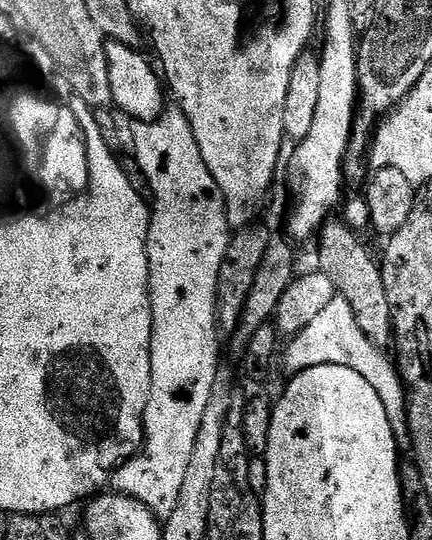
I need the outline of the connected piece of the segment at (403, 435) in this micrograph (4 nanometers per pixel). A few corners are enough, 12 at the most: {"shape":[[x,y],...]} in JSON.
{"shape":[[322,310],[288,344],[293,376],[346,366],[374,387],[397,451],[412,452],[393,361],[351,313]]}

